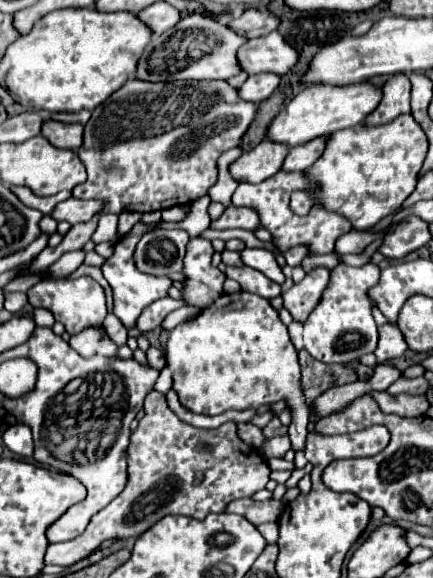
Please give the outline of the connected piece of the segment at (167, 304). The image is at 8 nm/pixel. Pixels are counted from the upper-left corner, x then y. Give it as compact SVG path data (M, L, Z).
M163 297L155 303L151 303L149 307L145 307L145 311L139 315L137 319L137 329L141 333L147 333L155 327L159 327L163 323L163 319L177 307L184 306L185 303L182 300L171 299L171 297Z

